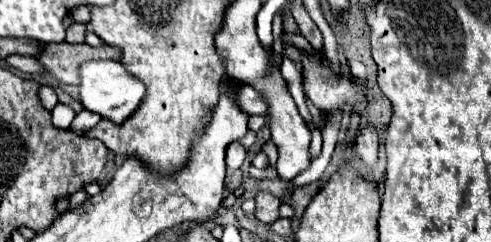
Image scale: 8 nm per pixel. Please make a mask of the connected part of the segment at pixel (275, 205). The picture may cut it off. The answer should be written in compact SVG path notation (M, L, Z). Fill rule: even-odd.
M259 192L255 196L255 202L257 202L257 208L255 208L255 218L265 222L265 224L271 224L277 220L277 210L279 210L279 200L271 194L271 192Z

